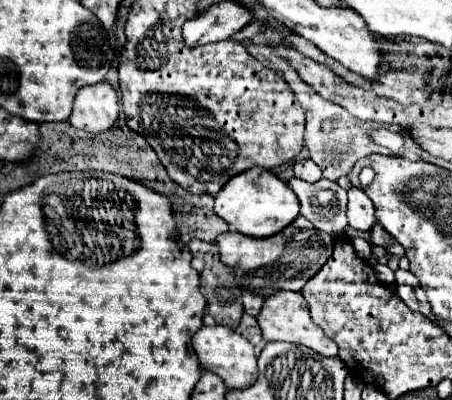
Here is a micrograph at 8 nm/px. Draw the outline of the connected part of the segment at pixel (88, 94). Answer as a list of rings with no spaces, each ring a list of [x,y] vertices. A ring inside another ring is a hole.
[[[99,82],[81,88],[75,96],[73,114],[69,122],[89,134],[109,130],[119,116],[119,98],[109,82]]]

